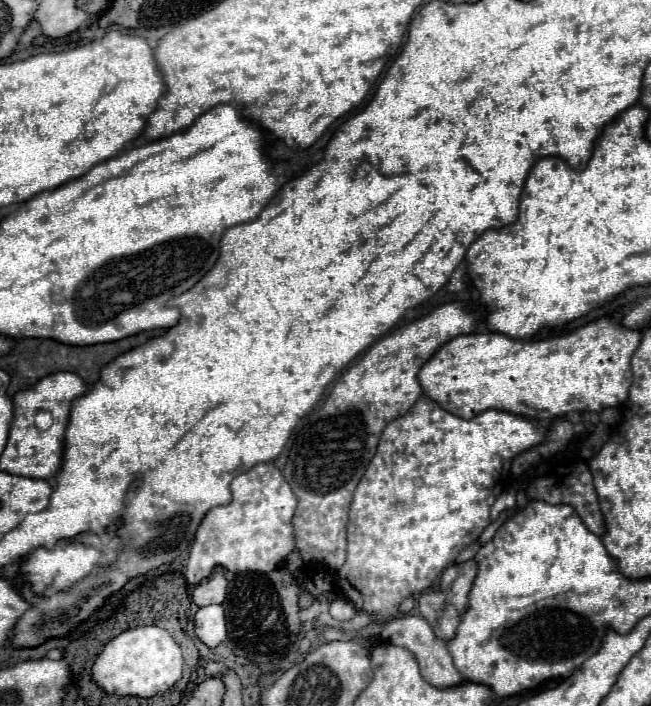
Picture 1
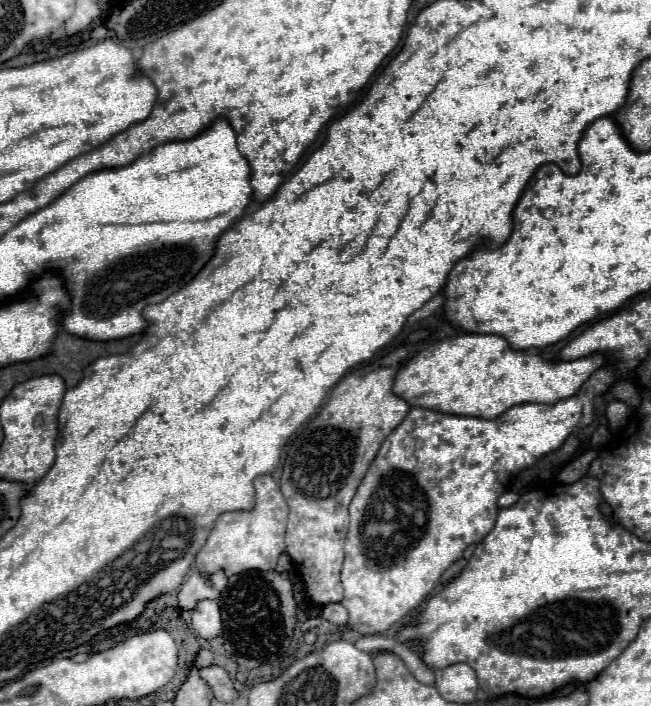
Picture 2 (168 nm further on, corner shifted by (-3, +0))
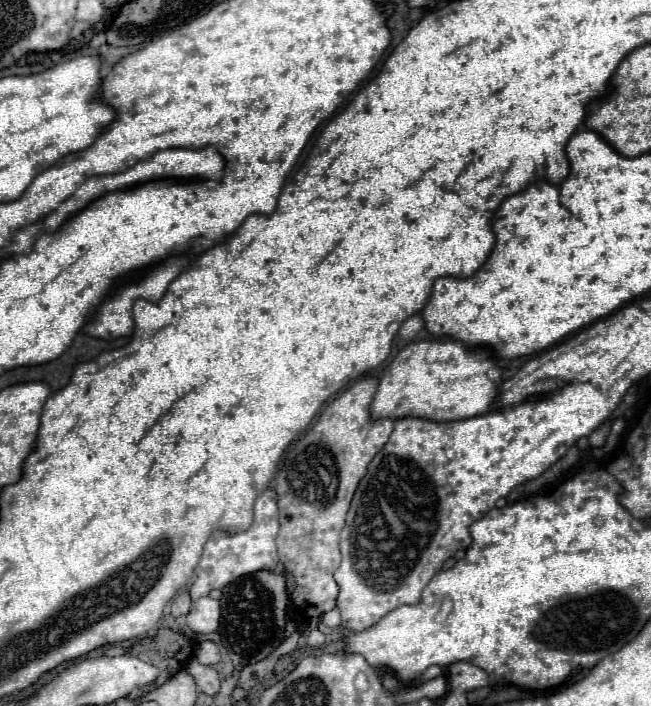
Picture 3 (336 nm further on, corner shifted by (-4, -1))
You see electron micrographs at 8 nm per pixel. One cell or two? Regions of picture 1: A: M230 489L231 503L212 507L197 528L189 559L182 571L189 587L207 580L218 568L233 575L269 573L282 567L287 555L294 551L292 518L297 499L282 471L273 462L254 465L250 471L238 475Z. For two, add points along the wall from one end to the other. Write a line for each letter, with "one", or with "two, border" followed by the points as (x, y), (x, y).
A: one

